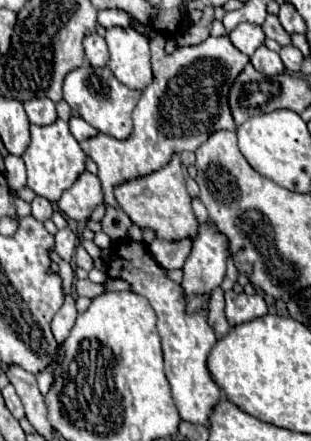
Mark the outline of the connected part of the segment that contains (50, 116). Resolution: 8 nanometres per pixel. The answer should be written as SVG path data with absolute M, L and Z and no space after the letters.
M43 97L43 99L29 99L23 105L25 105L27 117L29 117L29 121L33 125L51 125L57 119L55 103L51 99L47 99L47 97Z

